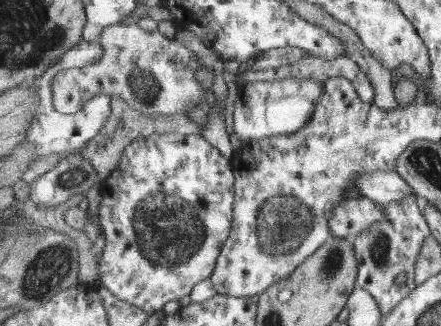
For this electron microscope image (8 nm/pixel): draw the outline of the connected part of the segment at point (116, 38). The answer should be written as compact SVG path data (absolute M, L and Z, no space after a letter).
M118 23L104 29L100 36L104 56L96 64L60 71L54 77L54 106L63 114L84 111L85 104L97 93L118 94L131 108L144 115L187 113L204 102L208 90L198 82L198 56L182 42L162 34L159 30L140 29L138 25Z

